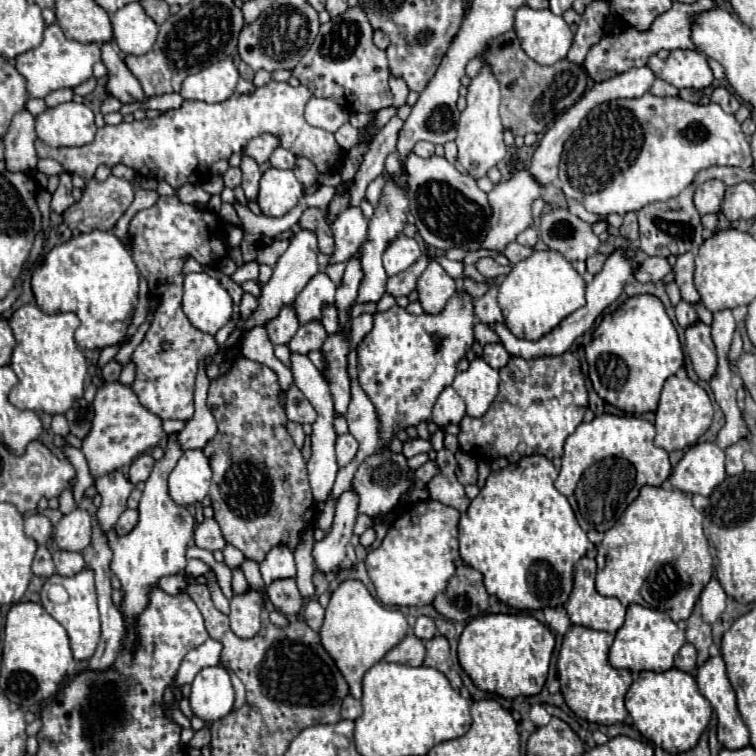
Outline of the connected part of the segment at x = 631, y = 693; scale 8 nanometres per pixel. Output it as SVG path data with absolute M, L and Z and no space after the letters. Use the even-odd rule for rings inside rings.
M675 667L663 673L641 671L625 695L625 707L639 733L669 753L693 749L711 719L711 703L699 693L695 677Z

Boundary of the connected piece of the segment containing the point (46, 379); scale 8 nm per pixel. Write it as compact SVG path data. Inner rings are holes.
M27 303L13 313L9 323L17 341L11 357L11 369L19 377L19 383L11 389L9 401L17 409L51 415L65 413L77 399L83 397L87 375L85 355L73 339L73 333L79 327L79 317L75 313L47 315L35 303Z

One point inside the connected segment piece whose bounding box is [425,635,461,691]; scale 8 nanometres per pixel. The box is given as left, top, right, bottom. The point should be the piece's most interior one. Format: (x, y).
(438, 655)

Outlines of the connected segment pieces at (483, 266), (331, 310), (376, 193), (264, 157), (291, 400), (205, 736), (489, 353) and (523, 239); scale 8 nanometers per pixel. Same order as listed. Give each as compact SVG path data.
M483 257L483 259L479 259L477 263L475 263L475 267L477 267L477 271L483 275L483 277L491 277L491 275L507 275L509 271L511 271L511 265L499 265L497 261L493 261L491 257Z
M327 305L323 307L323 325L327 329L327 333L335 333L339 329L339 323L337 323L337 309L333 305Z
M383 173L383 175L379 175L379 177L375 177L371 183L369 183L369 187L367 187L367 201L375 207L377 203L379 203L379 199L381 199L381 191L383 191L383 185L387 183L387 175Z
M265 133L265 135L259 135L255 139L251 139L245 147L245 153L251 155L257 163L265 163L269 161L271 153L279 147L279 137L271 135L271 133Z
M295 385L283 393L283 399L285 399L285 413L287 413L289 421L313 423L317 419L317 413L311 407L309 399Z
M205 725L203 729L195 731L195 735L193 735L189 747L197 747L197 749L201 749L201 747L205 747L209 741L211 741L211 733L209 733L209 725Z
M491 343L491 345L485 345L483 347L483 359L493 367L493 369L501 369L507 365L509 361L509 353L507 349L501 345L501 343Z
M529 227L529 229L525 229L523 233L519 233L519 237L517 237L517 243L525 245L525 247L535 247L537 239L539 239L539 231L537 231L535 227Z

